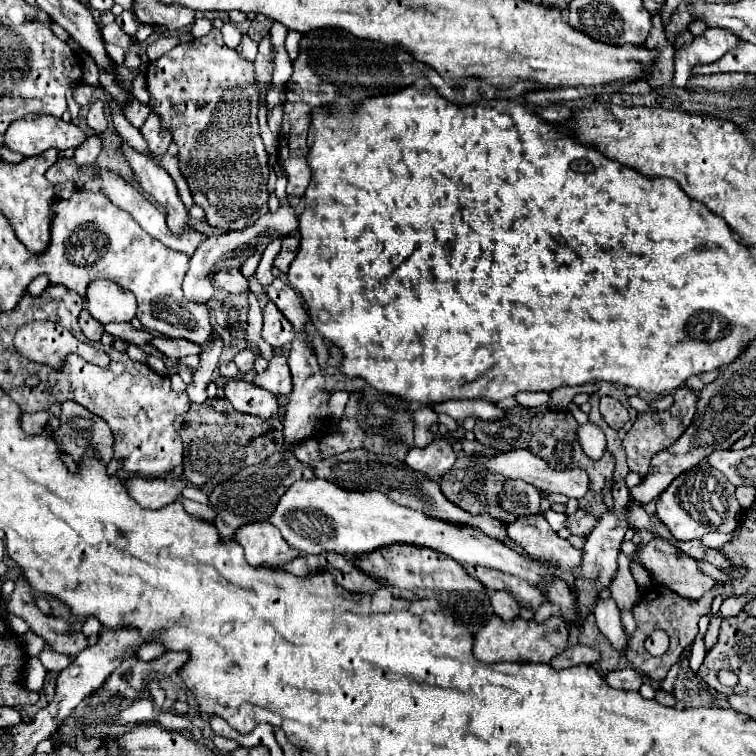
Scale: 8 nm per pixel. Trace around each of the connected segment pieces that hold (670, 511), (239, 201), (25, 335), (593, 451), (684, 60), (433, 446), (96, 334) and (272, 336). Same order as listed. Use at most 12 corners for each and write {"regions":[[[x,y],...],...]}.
{"regions":[[[706,461],[656,503],[680,541],[730,533],[742,509],[734,485]],[[221,31],[146,71],[206,221],[268,211],[254,65]],[[54,321],[20,327],[14,347],[56,371],[78,353],[98,367],[110,357]],[[594,423],[580,425],[578,441],[590,459],[606,451],[606,437]],[[706,29],[674,55],[672,85],[684,87],[696,65],[718,61],[740,39]],[[436,439],[426,449],[410,449],[410,469],[438,481],[452,469],[456,453]],[[82,309],[78,323],[88,341],[100,341],[102,325]],[[272,305],[264,307],[262,337],[284,347],[296,337],[290,321]]]}

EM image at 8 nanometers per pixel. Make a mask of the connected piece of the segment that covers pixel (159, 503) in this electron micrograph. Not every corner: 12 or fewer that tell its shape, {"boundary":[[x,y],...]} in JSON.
{"boundary":[[134,477],[128,495],[144,509],[178,499],[182,479]]}

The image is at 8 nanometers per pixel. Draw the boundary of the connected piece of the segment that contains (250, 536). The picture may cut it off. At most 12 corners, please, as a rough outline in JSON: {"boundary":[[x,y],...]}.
{"boundary":[[268,521],[236,529],[234,541],[254,567],[298,557]]}

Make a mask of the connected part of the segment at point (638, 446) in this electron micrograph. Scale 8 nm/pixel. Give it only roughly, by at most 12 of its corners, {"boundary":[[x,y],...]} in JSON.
{"boundary":[[674,393],[662,413],[640,413],[626,433],[628,467],[642,477],[696,413],[696,393]]}

